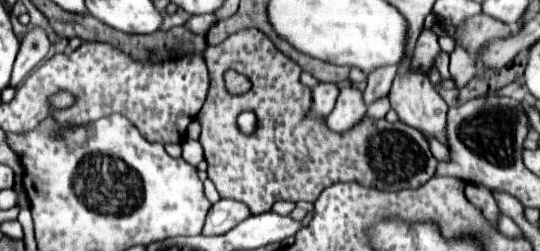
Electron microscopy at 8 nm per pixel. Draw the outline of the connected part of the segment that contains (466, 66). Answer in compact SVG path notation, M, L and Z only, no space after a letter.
M457 45L457 49L451 53L449 73L451 73L451 79L455 81L457 89L463 89L475 77L475 61L461 45Z

